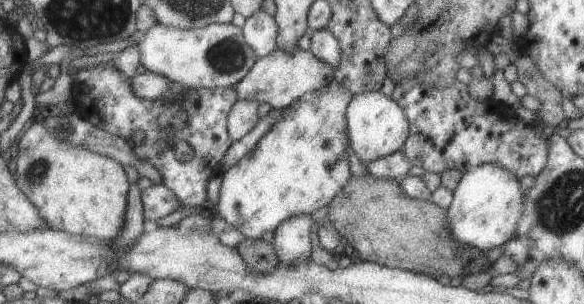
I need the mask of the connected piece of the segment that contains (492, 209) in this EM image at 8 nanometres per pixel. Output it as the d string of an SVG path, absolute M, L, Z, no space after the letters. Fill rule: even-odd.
M483 164L473 168L459 182L454 191L453 204L449 208L449 228L453 236L465 244L486 252L503 245L516 231L521 217L521 200L523 188L517 178L497 164Z

